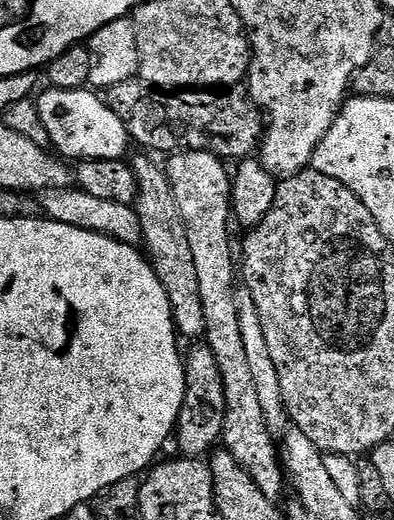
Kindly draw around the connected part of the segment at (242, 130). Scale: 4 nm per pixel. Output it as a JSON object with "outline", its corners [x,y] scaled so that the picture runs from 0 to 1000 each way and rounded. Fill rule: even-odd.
{"outline":[[[345,150],[297,158],[297,165],[269,171],[266,190],[287,219],[317,235],[325,263],[383,296],[538,292],[569,312],[604,312],[629,306],[668,267],[673,225],[617,165],[576,165],[563,173],[454,173],[437,181]]]}

